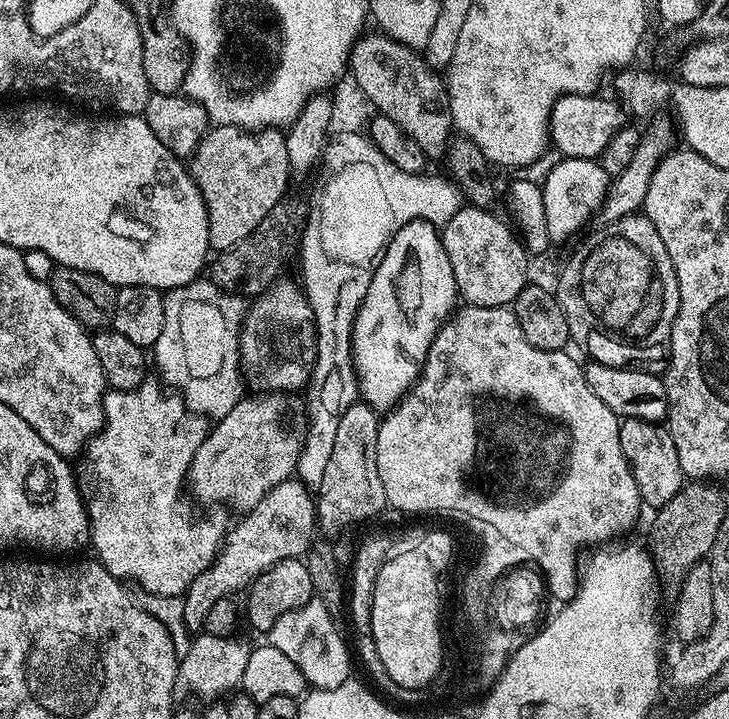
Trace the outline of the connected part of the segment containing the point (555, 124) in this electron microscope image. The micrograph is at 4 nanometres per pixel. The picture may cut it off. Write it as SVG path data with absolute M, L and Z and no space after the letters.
M570 94L558 98L548 119L551 147L569 160L596 160L602 150L606 150L606 142L610 142L610 138L614 138L614 134L625 127L624 116L625 109L615 99L607 100L604 94Z

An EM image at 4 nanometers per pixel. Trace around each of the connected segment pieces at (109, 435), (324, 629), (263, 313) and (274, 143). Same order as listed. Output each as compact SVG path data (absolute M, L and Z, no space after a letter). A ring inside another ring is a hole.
M145 378L134 390L108 390L104 394L104 425L99 432L89 439L85 444L82 455L75 461L74 475L76 478L76 488L80 492L80 497L84 503L84 509L88 515L88 535L90 537L90 548L95 559L104 567L111 576L115 576L121 582L133 580L136 584L141 584L145 588L144 592L149 596L181 596L188 591L190 582L198 578L198 574L205 572L216 560L220 552L220 545L224 542L224 537L230 527L230 520L223 516L223 511L212 510L209 516L196 516L192 513L193 501L186 495L186 481L190 462L202 446L202 442L208 436L210 427L209 421L205 417L199 416L197 412L190 411L184 404L183 396L175 391L169 390L163 383L155 379Z
M313 598L306 606L298 606L298 610L290 610L290 614L282 614L278 622L266 634L267 643L274 645L298 670L302 670L305 681L313 689L337 688L350 679L348 672L352 668L352 660L348 657L348 648L336 629L337 621L326 610L322 601Z
M277 279L275 283L269 285L264 292L261 292L259 296L255 297L247 305L244 313L244 323L240 326L240 366L245 377L252 376L253 382L257 384L255 386L257 389L292 394L297 390L303 389L307 385L308 379L312 376L312 367L316 361L316 319L312 313L312 307L308 304L308 297L304 295L303 287L295 279L293 279L294 281L284 279Z
M233 124L209 127L190 157L190 171L208 211L208 242L216 252L225 252L230 246L242 242L264 220L273 215L276 203L284 196L292 167L286 154L284 132L279 128L245 130Z

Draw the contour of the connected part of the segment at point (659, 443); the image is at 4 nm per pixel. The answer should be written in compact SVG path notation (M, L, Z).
M624 418L620 421L620 441L641 501L647 507L649 504L652 510L666 506L666 502L670 502L670 498L674 498L674 494L678 494L680 487L686 483L682 466L678 466L678 449L674 447L674 438L670 438L667 427L663 423Z

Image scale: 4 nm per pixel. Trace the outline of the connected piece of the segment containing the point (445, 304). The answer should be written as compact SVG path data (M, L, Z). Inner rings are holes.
M412 220L402 225L392 235L384 255L380 257L380 263L376 265L370 290L366 290L366 298L356 312L352 327L352 361L356 367L358 392L363 403L369 404L380 414L396 407L404 393L420 377L420 368L438 330L457 304L454 270L450 267L450 258L446 258L437 225L429 224L426 220Z

